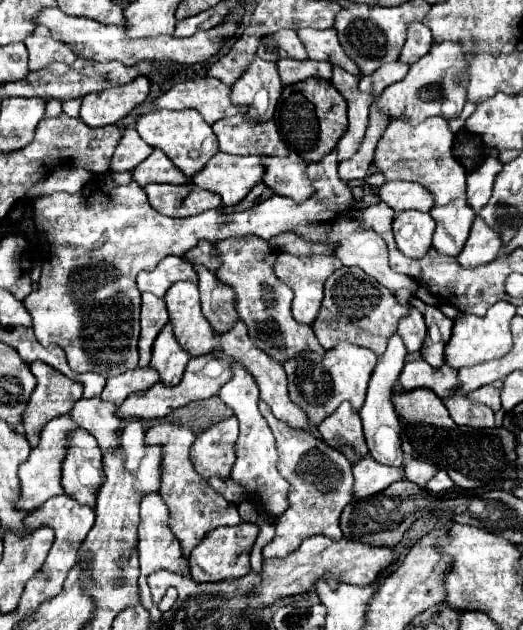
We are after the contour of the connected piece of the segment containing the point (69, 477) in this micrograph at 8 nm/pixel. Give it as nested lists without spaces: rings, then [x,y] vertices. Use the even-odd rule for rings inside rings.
[[[76,426],[68,432],[66,458],[62,462],[64,492],[80,504],[94,508],[94,494],[102,484],[102,452],[94,436]]]

